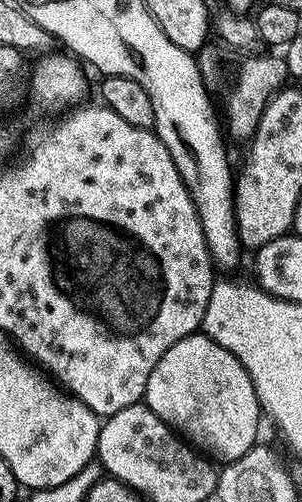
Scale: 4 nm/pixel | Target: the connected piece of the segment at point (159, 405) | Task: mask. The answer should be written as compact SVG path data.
M204 333L188 335L163 353L147 381L143 402L194 448L214 460L243 457L258 442L257 426L263 412L251 377L230 351Z

